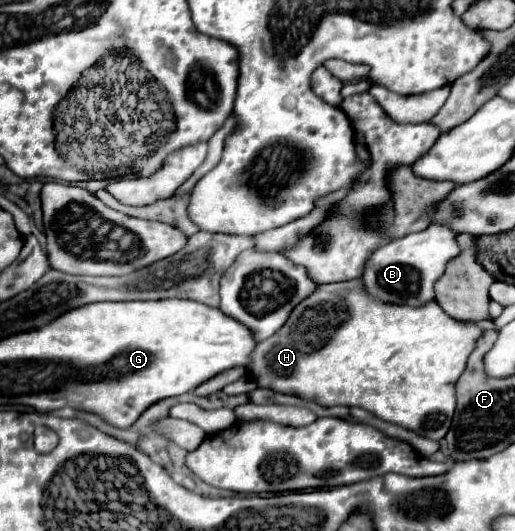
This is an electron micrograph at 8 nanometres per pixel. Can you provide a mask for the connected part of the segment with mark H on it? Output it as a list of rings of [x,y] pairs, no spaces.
[[[347,280],[347,282],[337,282],[337,284],[323,284],[309,298],[305,298],[301,304],[297,304],[293,314],[289,316],[289,320],[283,324],[283,328],[277,330],[267,340],[257,344],[257,348],[251,354],[247,370],[249,370],[251,378],[257,382],[259,388],[269,388],[269,390],[289,394],[289,396],[295,396],[295,398],[301,398],[301,400],[313,400],[321,406],[347,406],[347,408],[357,406],[357,408],[363,408],[371,414],[375,414],[377,418],[381,418],[385,422],[403,426],[403,428],[413,430],[413,432],[417,432],[425,438],[431,438],[431,440],[441,440],[447,434],[447,430],[451,426],[453,412],[455,412],[455,382],[461,376],[461,372],[465,370],[467,356],[475,348],[475,340],[479,338],[479,334],[481,334],[479,328],[469,326],[469,324],[461,324],[461,322],[453,320],[451,316],[447,316],[437,302],[431,302],[429,306],[421,306],[421,308],[391,306],[391,304],[377,302],[377,300],[369,298],[367,294],[363,294],[357,280]]]

